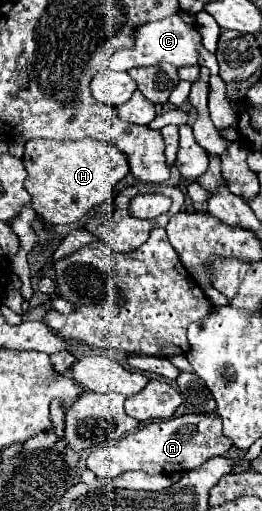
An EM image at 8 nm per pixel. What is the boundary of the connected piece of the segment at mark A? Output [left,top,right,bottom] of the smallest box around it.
[88,414,232,478]

